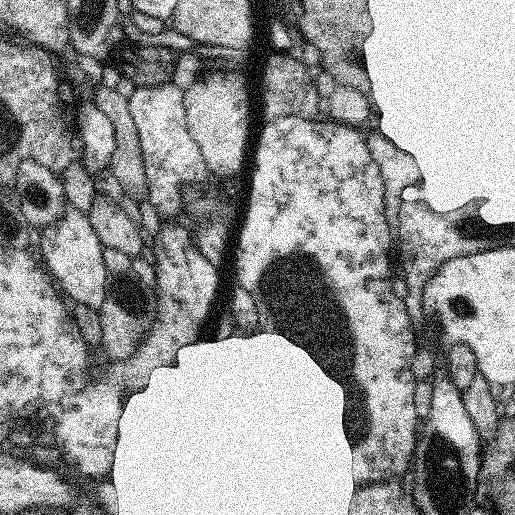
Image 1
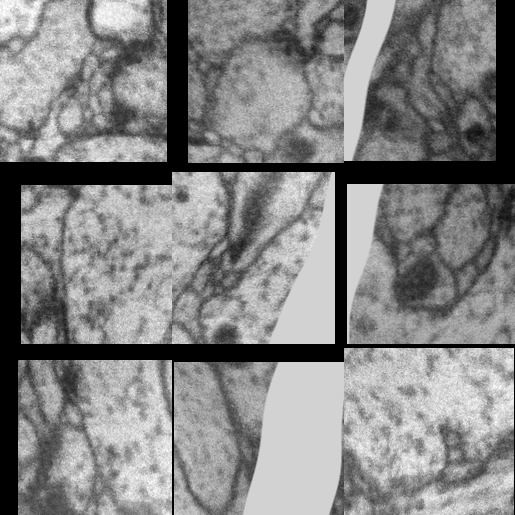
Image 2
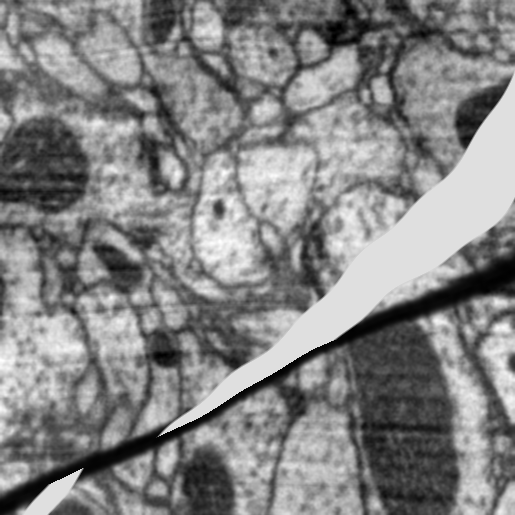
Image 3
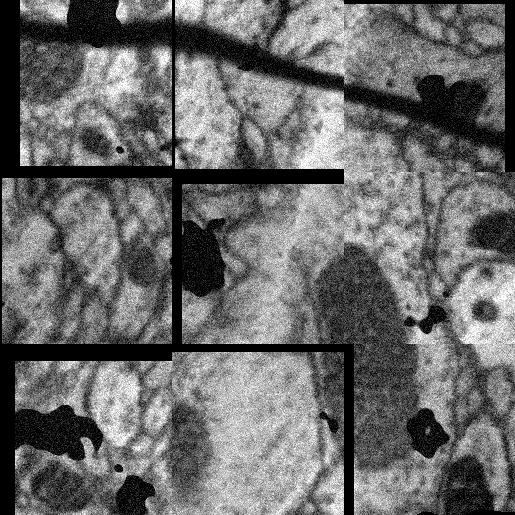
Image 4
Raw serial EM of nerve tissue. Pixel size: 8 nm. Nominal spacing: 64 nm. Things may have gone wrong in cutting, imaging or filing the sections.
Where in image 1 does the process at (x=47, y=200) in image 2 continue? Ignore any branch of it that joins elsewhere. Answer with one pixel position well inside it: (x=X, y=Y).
(x=397, y=169)

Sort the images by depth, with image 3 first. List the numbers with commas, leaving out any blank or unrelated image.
3, 4, 1, 2

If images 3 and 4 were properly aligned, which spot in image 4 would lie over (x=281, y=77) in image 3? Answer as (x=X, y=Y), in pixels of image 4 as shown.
(x=258, y=35)

